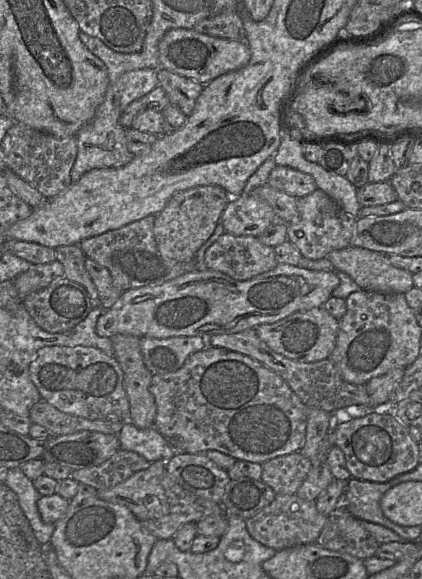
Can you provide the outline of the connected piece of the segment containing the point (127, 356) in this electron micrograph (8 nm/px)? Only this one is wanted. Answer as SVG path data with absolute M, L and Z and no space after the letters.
M117 334L110 338L114 357L124 375L124 387L130 405L130 421L137 428L154 426L157 407L150 391L153 374L146 367L140 348L140 337Z

